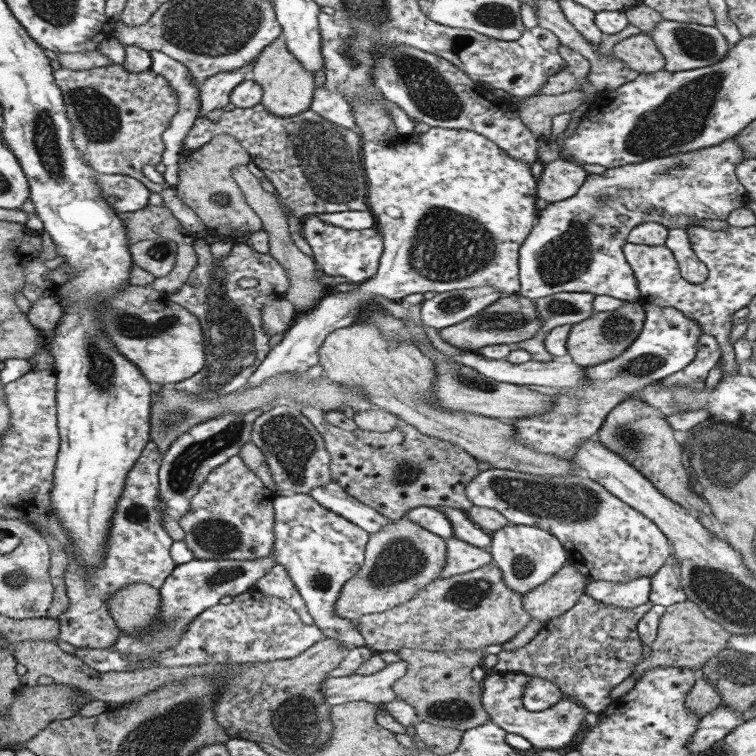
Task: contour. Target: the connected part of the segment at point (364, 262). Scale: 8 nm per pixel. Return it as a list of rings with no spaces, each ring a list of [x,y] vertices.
[[[307,215],[302,219],[302,237],[313,249],[313,258],[322,272],[333,277],[345,276],[354,283],[362,283],[377,273],[384,248],[376,227],[362,231],[346,230],[320,222],[318,215]]]

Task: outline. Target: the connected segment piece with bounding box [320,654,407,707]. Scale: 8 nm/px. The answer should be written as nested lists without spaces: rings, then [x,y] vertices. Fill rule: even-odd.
[[[402,654],[398,662],[388,664],[382,672],[370,676],[355,673],[340,678],[326,678],[320,690],[323,691],[324,702],[331,707],[362,700],[380,706],[393,702],[396,696],[392,684],[403,678],[406,672],[407,658]]]

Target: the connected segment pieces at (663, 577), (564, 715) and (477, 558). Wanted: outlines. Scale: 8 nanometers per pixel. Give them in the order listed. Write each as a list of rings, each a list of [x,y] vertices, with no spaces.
[[[667,562],[658,569],[658,572],[654,573],[654,576],[651,576],[651,585],[649,600],[654,605],[667,607],[687,599],[678,569]]]
[[[489,672],[482,682],[481,702],[482,707],[490,716],[493,724],[503,728],[507,733],[514,733],[531,742],[534,752],[562,748],[570,744],[576,734],[582,730],[582,722],[589,713],[581,704],[572,702],[572,699],[564,693],[560,702],[550,706],[542,712],[527,711],[523,706],[524,687],[528,685],[532,676],[522,673],[497,673]]]
[[[456,537],[445,539],[447,561],[442,569],[442,578],[461,575],[482,568],[490,563],[491,554],[485,548],[478,548]]]

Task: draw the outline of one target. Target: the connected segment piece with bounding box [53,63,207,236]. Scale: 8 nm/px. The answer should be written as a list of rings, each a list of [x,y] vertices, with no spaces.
[[[113,63],[90,70],[60,67],[53,75],[60,87],[66,116],[73,128],[73,145],[85,156],[86,163],[98,175],[122,174],[142,182],[152,193],[158,193],[164,199],[163,204],[186,230],[196,236],[207,234],[201,218],[186,204],[182,204],[174,188],[154,183],[143,174],[144,166],[161,162],[165,149],[162,133],[169,127],[177,111],[177,98],[167,78],[151,69],[128,72],[122,65]]]

